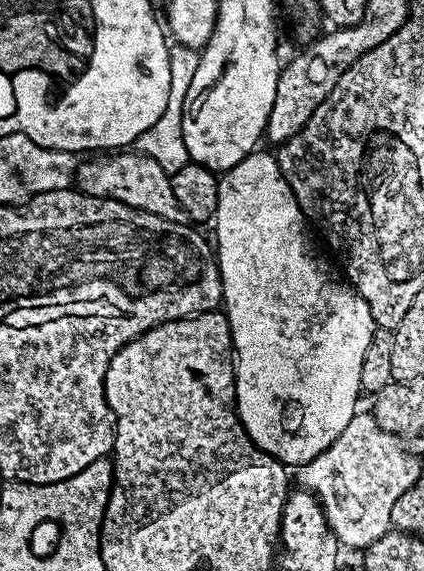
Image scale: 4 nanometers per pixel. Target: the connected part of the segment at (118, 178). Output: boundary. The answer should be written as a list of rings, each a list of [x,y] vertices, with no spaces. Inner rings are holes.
[[[118,150],[106,154],[103,160],[90,158],[87,164],[82,163],[76,170],[76,184],[89,196],[103,196],[106,200],[124,202],[124,206],[132,206],[136,210],[144,210],[148,214],[156,214],[156,218],[164,218],[168,222],[190,224],[188,214],[176,202],[176,193],[172,191],[171,173],[165,172],[152,158],[143,156],[137,150]]]

